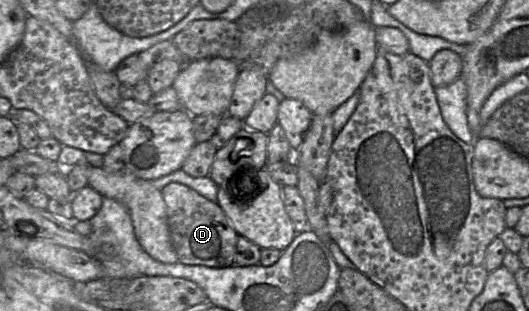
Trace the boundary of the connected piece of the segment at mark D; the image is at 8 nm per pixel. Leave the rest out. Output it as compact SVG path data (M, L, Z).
M172 182L162 189L167 207L167 222L178 261L185 265L226 268L234 264L238 233L218 203L208 200L194 189Z

